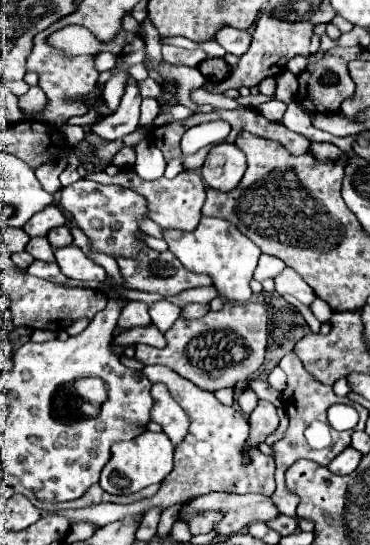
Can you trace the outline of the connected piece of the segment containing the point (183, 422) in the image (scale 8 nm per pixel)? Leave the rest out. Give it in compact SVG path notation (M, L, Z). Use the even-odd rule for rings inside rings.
M153 384L151 396L155 400L153 422L159 422L163 426L163 432L177 446L179 442L183 442L183 438L189 430L189 416L175 402L175 398L169 394L169 390L163 384Z

